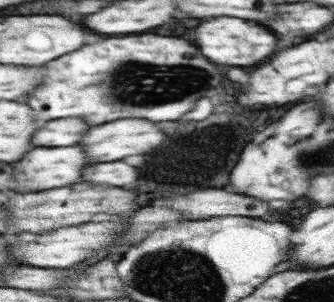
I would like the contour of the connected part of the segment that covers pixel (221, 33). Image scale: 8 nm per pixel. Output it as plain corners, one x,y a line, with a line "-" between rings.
218,16
218,18
210,18
206,22
200,22
194,28
194,40
192,40
200,52
204,52
204,56
208,56
208,60
212,60
214,64
226,64
226,66
254,66
262,60
266,60
268,56
272,56
272,52
276,50
276,38
258,24
250,24
246,20
238,20
238,18
230,18
230,16

